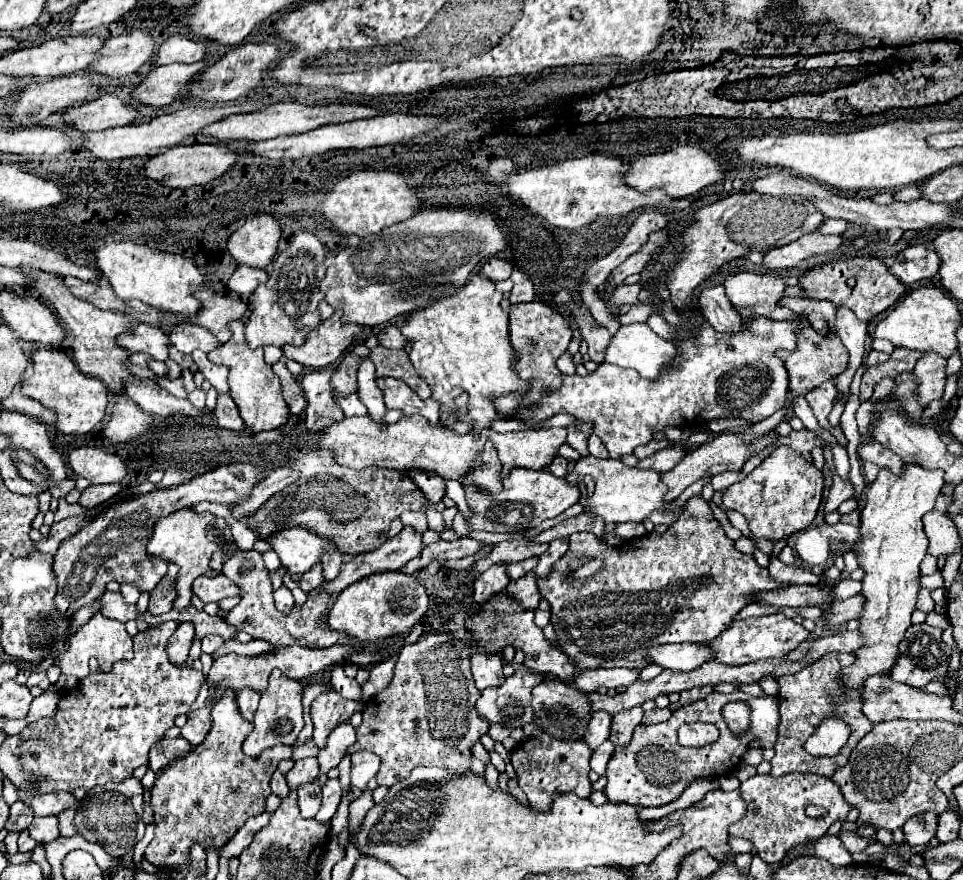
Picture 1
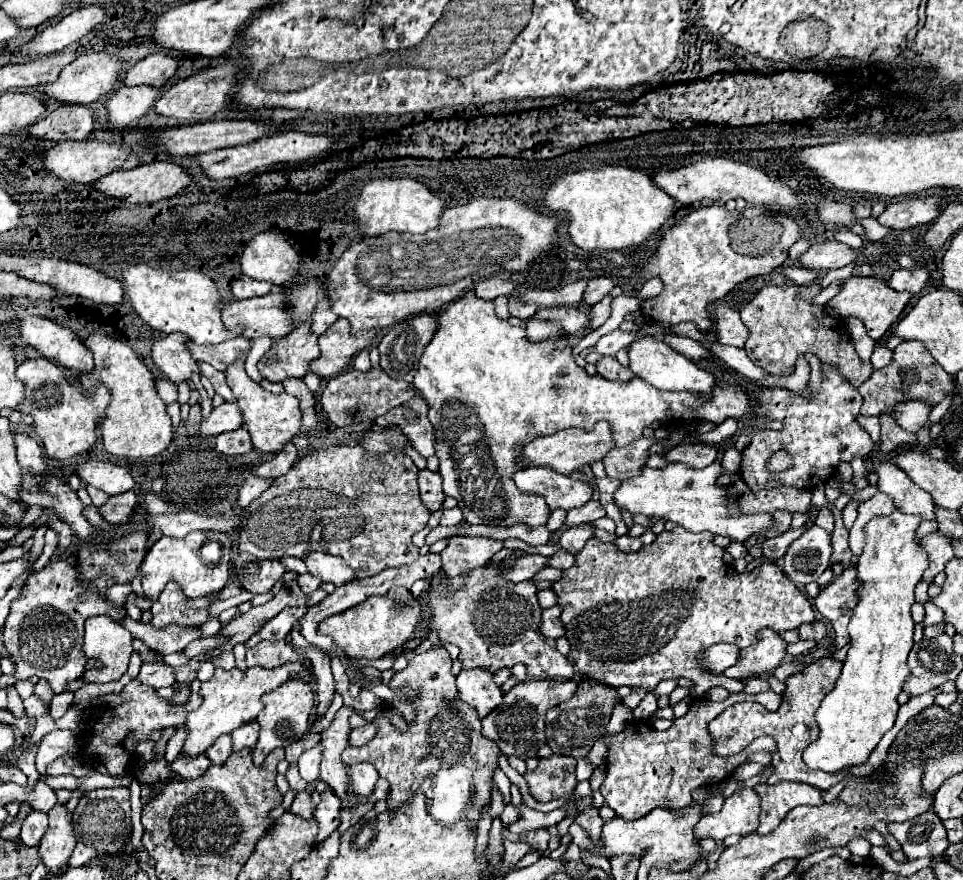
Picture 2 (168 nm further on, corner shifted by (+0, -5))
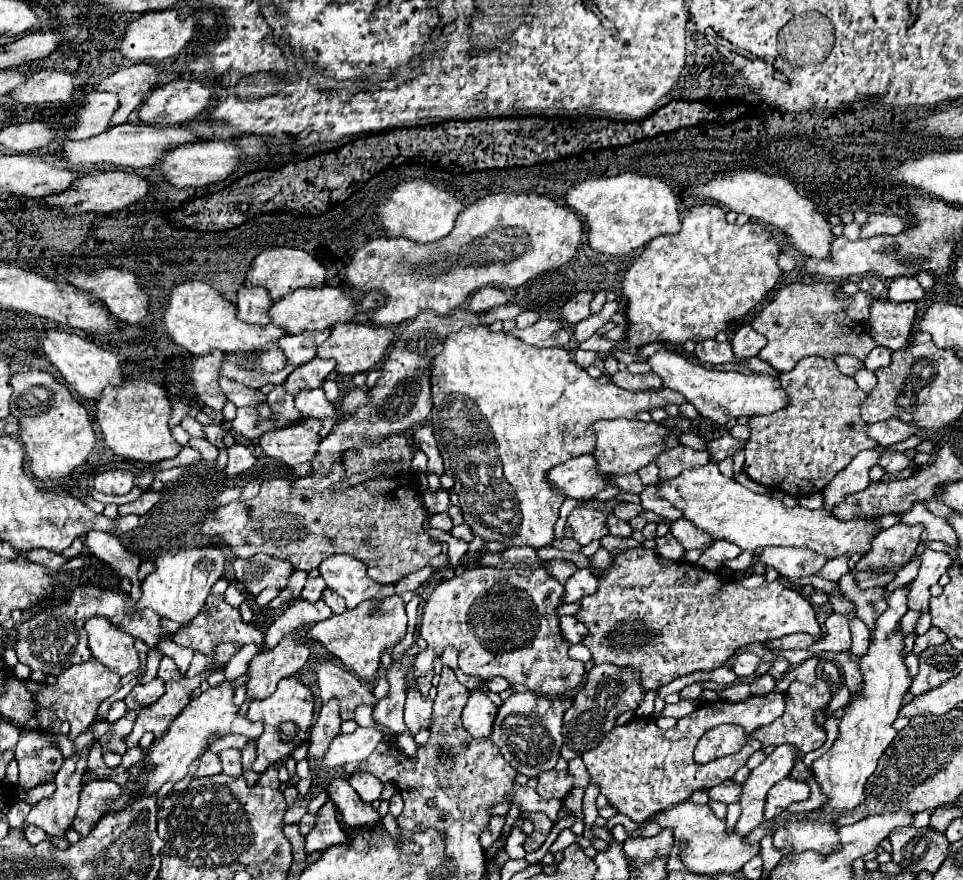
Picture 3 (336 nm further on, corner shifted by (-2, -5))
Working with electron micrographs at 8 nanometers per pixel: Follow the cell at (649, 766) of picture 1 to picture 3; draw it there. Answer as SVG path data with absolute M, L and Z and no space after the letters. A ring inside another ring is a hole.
M769 692L765 696L751 696L747 698L745 702L727 702L727 700L719 700L719 702L703 702L695 712L691 712L689 716L681 718L677 722L675 728L671 730L661 730L653 718L633 718L629 724L625 726L615 726L603 740L597 748L589 750L583 754L583 762L591 774L591 780L599 784L599 790L601 794L609 800L609 806L613 806L617 812L629 816L635 824L643 824L647 822L655 812L661 812L661 810L667 810L671 808L671 804L679 804L679 802L685 802L691 798L691 794L699 788L711 788L711 786L717 786L729 778L733 778L733 774L745 766L747 758L755 752L755 750L761 750L761 744L757 740L747 740L747 744L737 752L737 754L731 754L731 756L723 756L723 758L717 758L709 764L697 764L693 760L693 750L695 750L695 744L699 742L699 738L711 730L711 726L719 726L719 724L739 724L747 735L755 731L761 726L771 724L777 718L781 717L785 710L784 695L779 692Z

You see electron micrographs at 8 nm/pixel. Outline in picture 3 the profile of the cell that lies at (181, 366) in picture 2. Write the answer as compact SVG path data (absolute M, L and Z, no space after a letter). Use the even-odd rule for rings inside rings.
M211 352L211 356L189 356L189 362L191 362L189 378L199 400L211 406L213 410L221 410L223 404L227 402L225 394L217 384L221 352Z

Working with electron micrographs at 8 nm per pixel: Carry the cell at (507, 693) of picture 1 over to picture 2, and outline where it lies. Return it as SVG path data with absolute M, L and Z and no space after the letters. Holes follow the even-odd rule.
M529 680L529 682L523 682L519 686L513 686L503 696L501 708L497 708L495 712L491 712L489 716L485 716L481 720L483 722L483 736L493 740L507 758L511 758L511 756L519 756L521 760L537 758L539 746L547 744L547 738L545 738L545 714L547 714L547 710L569 700L573 696L575 688L577 688L575 680L567 680L567 682Z

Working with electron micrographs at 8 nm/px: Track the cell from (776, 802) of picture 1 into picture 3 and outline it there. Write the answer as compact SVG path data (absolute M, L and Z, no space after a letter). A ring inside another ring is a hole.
M785 778L769 790L765 804L765 818L773 820L781 812L785 812L793 802L801 802L807 798L809 798L809 786L805 782Z

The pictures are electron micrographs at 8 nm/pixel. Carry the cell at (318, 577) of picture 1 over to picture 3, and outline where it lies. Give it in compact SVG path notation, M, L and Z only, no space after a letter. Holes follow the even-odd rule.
M317 576L317 578L307 578L307 584L305 584L303 592L301 592L301 598L303 598L303 600L309 600L309 602L315 602L315 600L321 598L321 592L323 592L325 588L327 588L327 586L325 586L325 580L323 580L321 576Z

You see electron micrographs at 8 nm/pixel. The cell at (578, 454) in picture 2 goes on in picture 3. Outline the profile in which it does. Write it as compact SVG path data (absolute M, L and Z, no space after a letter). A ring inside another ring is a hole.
M617 418L617 420L597 420L593 426L593 434L595 434L595 448L593 448L593 456L597 460L597 468L599 474L631 474L637 472L641 466L649 464L655 460L657 454L661 454L665 450L663 446L663 436L667 434L667 426L665 424L657 424L657 422L639 422L639 420L627 420L627 418Z

